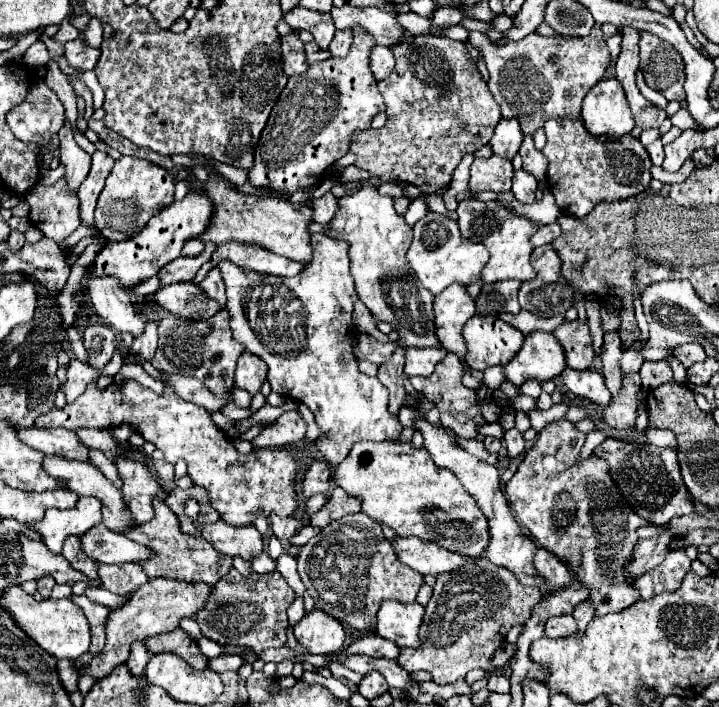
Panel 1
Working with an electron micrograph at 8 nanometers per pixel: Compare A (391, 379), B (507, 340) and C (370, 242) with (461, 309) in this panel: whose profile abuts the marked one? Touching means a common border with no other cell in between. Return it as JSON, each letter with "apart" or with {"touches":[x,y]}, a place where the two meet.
{"A":"apart","B":{"touches":[463,336]},"C":{"touches":[434,323]}}

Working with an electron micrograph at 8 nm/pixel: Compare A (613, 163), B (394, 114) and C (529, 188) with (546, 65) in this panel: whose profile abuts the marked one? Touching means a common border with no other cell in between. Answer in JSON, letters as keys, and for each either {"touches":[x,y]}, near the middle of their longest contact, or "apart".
{"A":{"touches":[561,117]},"B":{"touches":[494,100]},"C":"apart"}

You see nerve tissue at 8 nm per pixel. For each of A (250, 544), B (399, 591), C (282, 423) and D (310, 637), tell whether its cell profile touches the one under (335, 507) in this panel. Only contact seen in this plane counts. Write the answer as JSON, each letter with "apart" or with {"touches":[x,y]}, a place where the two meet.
{"A":"apart","B":{"touches":[340,519]},"C":"apart","D":"apart"}

